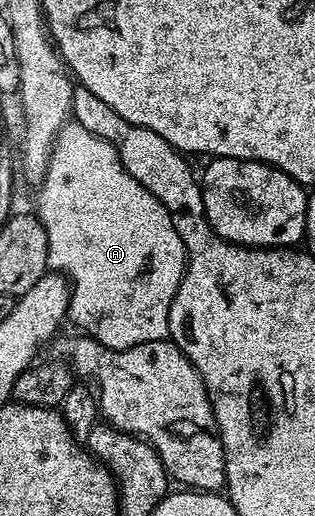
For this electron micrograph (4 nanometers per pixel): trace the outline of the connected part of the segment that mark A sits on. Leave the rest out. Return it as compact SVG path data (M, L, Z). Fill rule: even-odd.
M70 120L63 126L62 131L56 136L50 159L46 165L46 175L43 176L38 190L38 210L36 217L42 222L48 236L48 267L51 271L65 274L72 283L70 287L70 313L69 321L75 322L79 331L85 332L89 337L95 338L102 346L110 350L127 350L136 344L148 344L152 340L163 340L170 332L170 309L172 300L176 296L176 288L180 288L180 280L186 271L186 245L180 240L180 232L176 232L176 224L172 224L172 216L168 216L168 208L144 188L124 168L116 148L108 140L98 138L88 128L79 122Z

